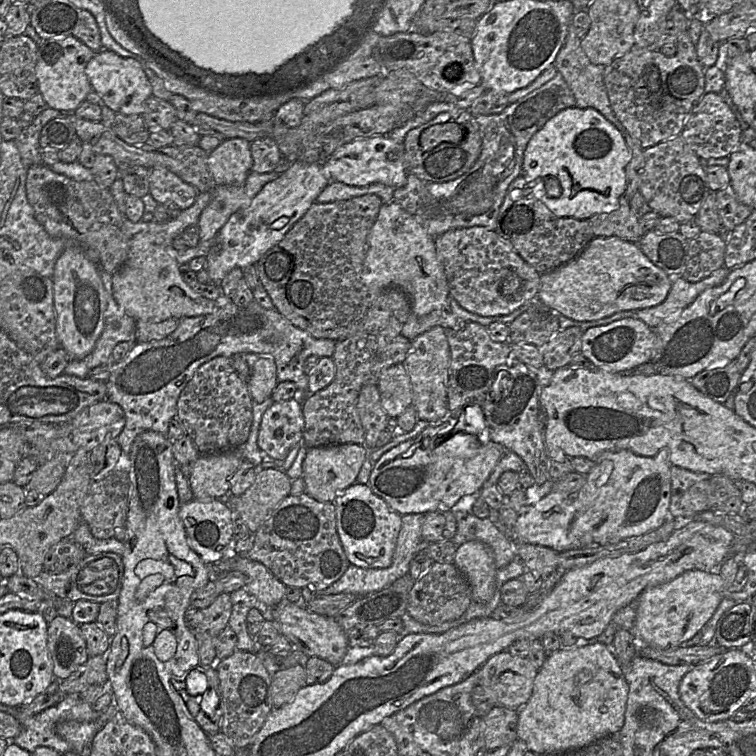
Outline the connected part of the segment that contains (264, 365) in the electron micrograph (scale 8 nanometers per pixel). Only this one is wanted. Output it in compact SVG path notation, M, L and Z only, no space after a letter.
M258 355L251 369L248 389L253 402L261 403L271 395L278 384L277 367L270 355Z

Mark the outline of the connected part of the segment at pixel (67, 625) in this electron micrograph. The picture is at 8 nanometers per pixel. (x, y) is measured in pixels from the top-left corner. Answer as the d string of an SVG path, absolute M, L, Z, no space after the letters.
M58 615L48 623L47 646L53 662L54 679L68 678L89 658L86 651L86 642L80 632L79 625L71 618Z

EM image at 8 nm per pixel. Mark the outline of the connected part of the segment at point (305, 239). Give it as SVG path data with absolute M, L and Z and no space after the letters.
M374 194L349 200L314 202L285 236L255 263L260 284L273 306L294 326L315 338L343 340L356 334L394 337L401 334L411 306L406 294L396 287L368 287L362 280L368 236L383 202Z

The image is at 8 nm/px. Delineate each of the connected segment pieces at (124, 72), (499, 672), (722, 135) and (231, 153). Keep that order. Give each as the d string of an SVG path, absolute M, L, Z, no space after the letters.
M102 49L87 63L85 73L92 90L113 112L125 116L142 116L144 103L152 96L152 88L139 62Z
M502 651L478 669L478 684L491 694L495 705L519 712L532 695L538 671L528 657Z
M705 93L691 110L680 136L701 160L723 158L741 143L742 129L730 107L718 93Z
M242 138L222 141L208 154L207 164L216 185L243 184L253 165L250 142Z

